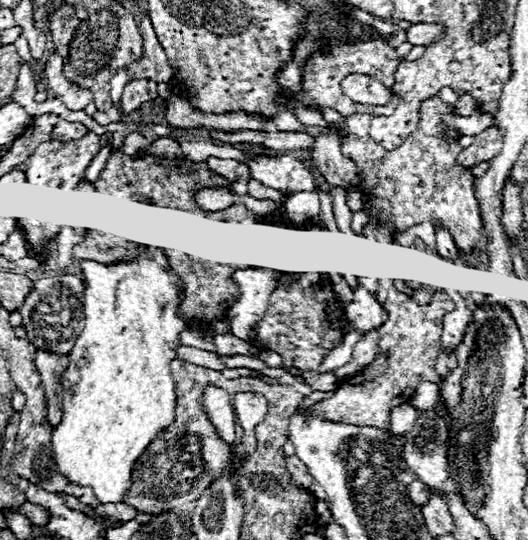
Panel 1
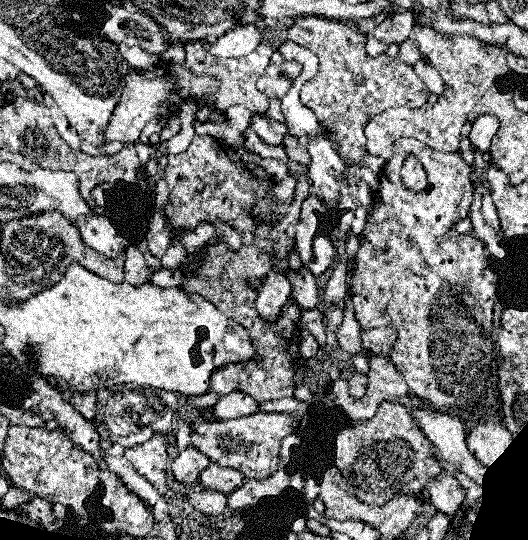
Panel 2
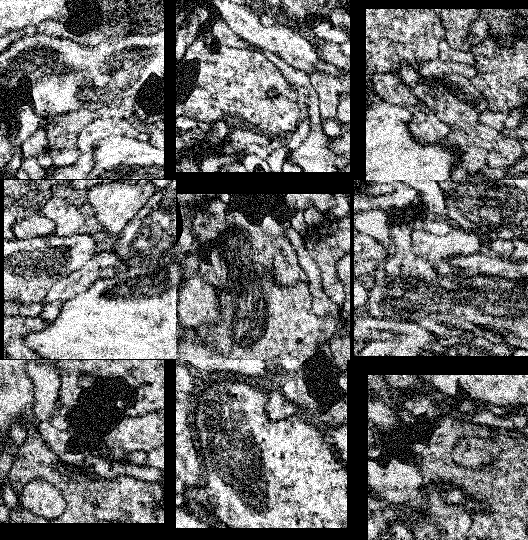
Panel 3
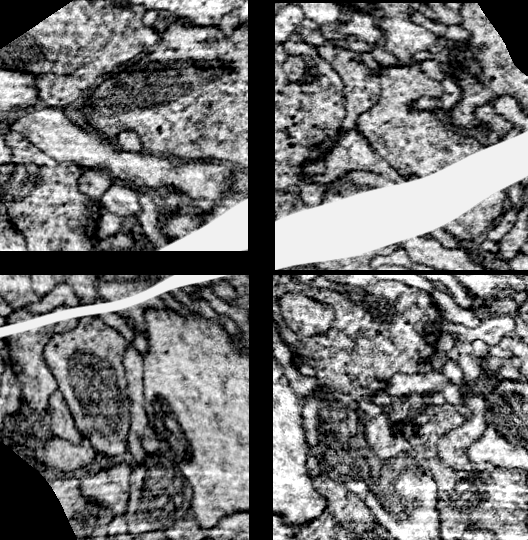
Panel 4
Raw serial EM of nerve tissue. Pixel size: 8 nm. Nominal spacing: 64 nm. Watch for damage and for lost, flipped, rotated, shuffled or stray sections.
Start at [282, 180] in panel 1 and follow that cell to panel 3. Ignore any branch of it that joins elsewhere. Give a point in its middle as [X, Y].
[394, 478]

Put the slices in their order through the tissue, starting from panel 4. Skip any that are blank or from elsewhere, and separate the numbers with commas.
4, 3, 2, 1

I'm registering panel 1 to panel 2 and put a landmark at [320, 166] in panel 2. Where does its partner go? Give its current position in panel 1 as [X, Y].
[343, 176]

